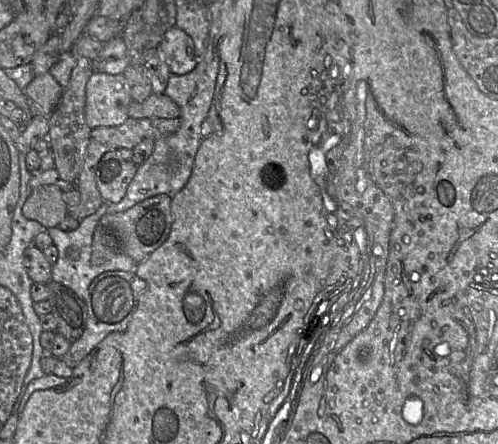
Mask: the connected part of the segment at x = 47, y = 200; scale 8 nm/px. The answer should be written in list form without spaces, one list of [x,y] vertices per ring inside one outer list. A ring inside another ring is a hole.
[[[41,185],[33,189],[22,207],[24,217],[35,220],[46,229],[58,227],[68,215],[62,190],[56,185]]]

